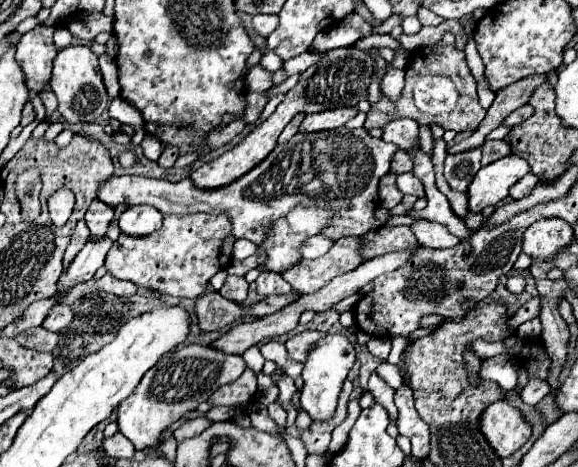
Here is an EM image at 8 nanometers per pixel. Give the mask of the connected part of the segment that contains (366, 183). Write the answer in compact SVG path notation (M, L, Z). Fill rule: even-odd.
M337 128L337 130L327 130L327 132L313 132L313 134L295 134L289 142L277 146L267 158L265 162L259 162L253 170L249 170L247 174L243 174L241 178L237 178L235 182L221 186L221 188L199 188L193 184L191 178L183 178L179 182L169 182L169 180L153 180L153 178L143 178L143 176L111 176L107 178L99 190L97 190L97 198L109 206L119 206L119 204L149 204L155 206L157 210L161 210L163 214L189 214L189 212L209 212L209 214L229 214L235 234L237 238L247 238L251 242L255 242L257 246L265 242L265 234L271 232L273 224L279 218L285 218L289 214L289 210L297 208L299 204L305 208L317 206L317 208L331 208L333 216L327 228L321 230L321 234L325 234L331 240L337 240L341 236L361 236L369 230L375 230L379 226L383 226L383 222L375 222L373 220L373 212L377 210L377 186L379 180L391 170L391 158L399 148L383 142L381 138L373 138L369 136L365 130L349 130L349 128ZM317 158L331 158L331 170L325 170L317 164Z

